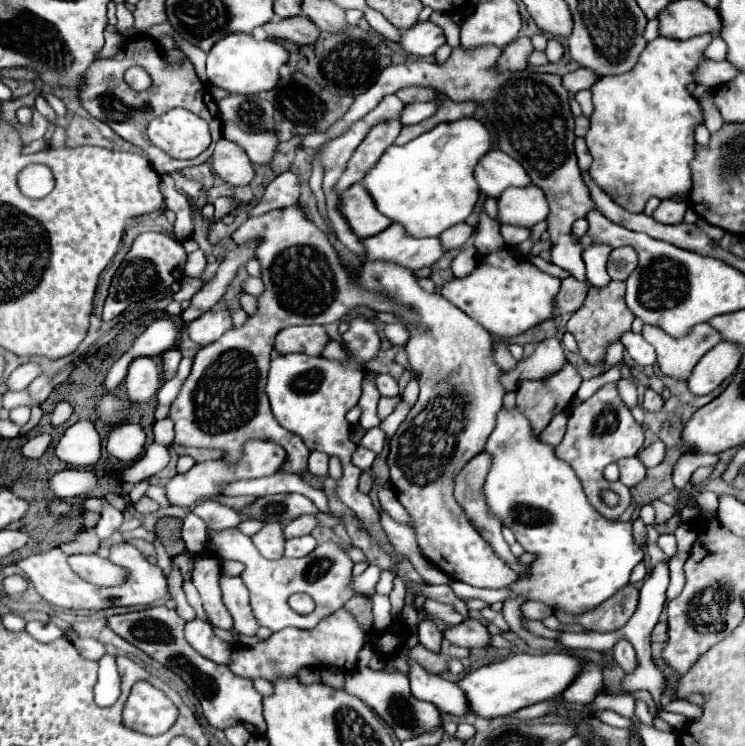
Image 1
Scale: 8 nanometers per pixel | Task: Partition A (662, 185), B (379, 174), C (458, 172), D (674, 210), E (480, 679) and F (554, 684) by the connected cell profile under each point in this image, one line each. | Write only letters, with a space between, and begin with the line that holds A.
A
B C
D
E F

